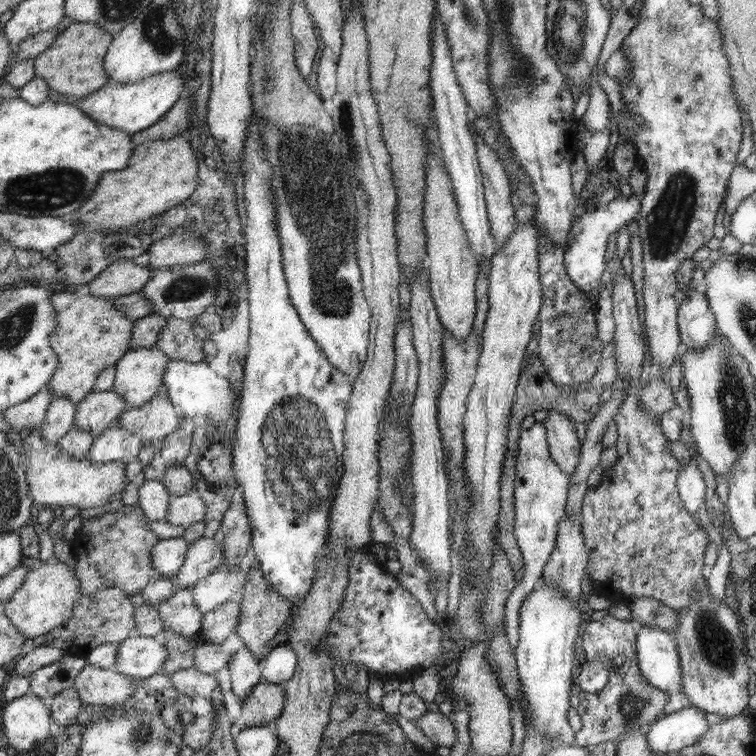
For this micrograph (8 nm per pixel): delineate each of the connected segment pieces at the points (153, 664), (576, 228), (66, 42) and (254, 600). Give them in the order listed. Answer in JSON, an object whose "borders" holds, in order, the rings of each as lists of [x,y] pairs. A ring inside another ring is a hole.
{"borders":[[[[148,636],[128,637],[118,644],[114,670],[137,681],[161,673],[166,660],[168,649],[165,644]]],[[[635,195],[618,196],[606,206],[606,210],[597,208],[594,204],[588,203],[582,214],[573,220],[573,226],[570,227],[568,240],[566,241],[566,250],[564,252],[565,269],[569,276],[581,291],[600,292],[600,279],[604,266],[606,266],[606,244],[610,234],[614,234],[618,228],[623,228],[630,221],[634,221],[641,212],[641,202]]],[[[71,22],[66,29],[57,32],[52,46],[48,46],[48,48],[44,49],[44,52],[33,58],[35,76],[45,80],[51,89],[73,100],[83,99],[85,96],[92,95],[93,92],[102,88],[109,81],[109,77],[105,75],[104,60],[113,38],[114,35],[106,32],[104,28],[100,28],[97,24]]],[[[250,569],[247,572],[247,581],[242,587],[244,590],[244,598],[242,600],[242,616],[240,616],[240,622],[238,622],[237,633],[242,642],[246,645],[246,648],[255,655],[258,661],[263,661],[268,658],[268,654],[272,652],[272,647],[268,646],[268,642],[284,628],[287,623],[287,619],[290,617],[291,605],[288,600],[280,597],[276,590],[271,587],[271,584],[265,579],[263,572],[258,569]]]]}

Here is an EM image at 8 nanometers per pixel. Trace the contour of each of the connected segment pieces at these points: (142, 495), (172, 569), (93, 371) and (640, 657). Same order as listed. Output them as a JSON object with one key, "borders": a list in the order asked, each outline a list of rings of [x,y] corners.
{"borders":[[[[145,480],[138,488],[139,507],[147,518],[164,521],[169,507],[169,492],[159,480]]],[[[182,537],[160,539],[151,552],[151,561],[158,577],[174,577],[184,564],[188,550],[189,543]]],[[[59,290],[52,297],[56,317],[56,330],[49,336],[58,366],[47,388],[56,397],[68,397],[74,405],[93,391],[98,375],[118,362],[130,351],[133,321],[118,312],[108,298],[85,295],[75,297],[74,292]]],[[[644,626],[637,634],[637,664],[646,680],[666,694],[674,685],[682,688],[682,668],[680,668],[677,644],[672,634],[654,626]]]]}

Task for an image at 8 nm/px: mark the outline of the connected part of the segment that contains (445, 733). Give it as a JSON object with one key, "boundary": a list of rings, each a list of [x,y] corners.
{"boundary":[[[426,711],[418,717],[413,724],[419,728],[426,738],[430,739],[434,746],[452,748],[458,742],[454,725],[444,713]]]}

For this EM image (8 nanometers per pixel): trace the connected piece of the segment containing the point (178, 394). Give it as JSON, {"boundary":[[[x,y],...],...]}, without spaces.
{"boundary":[[[170,359],[164,374],[164,390],[170,402],[178,409],[181,417],[204,418],[223,425],[230,415],[236,416],[239,398],[233,393],[230,381],[218,374],[207,362],[191,363],[190,361]]]}

